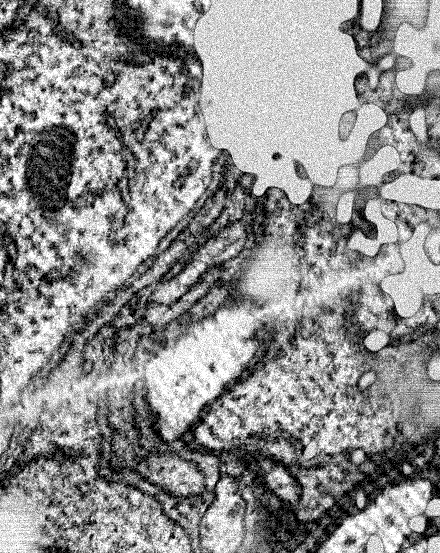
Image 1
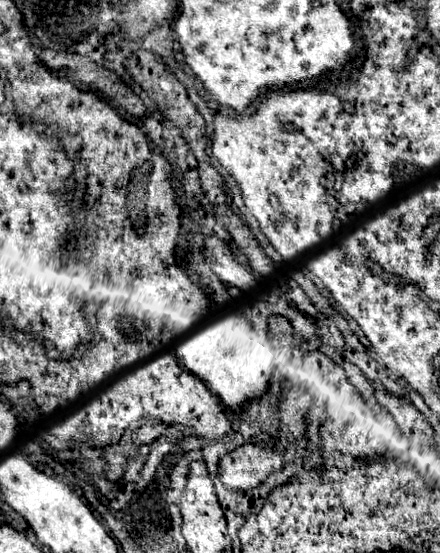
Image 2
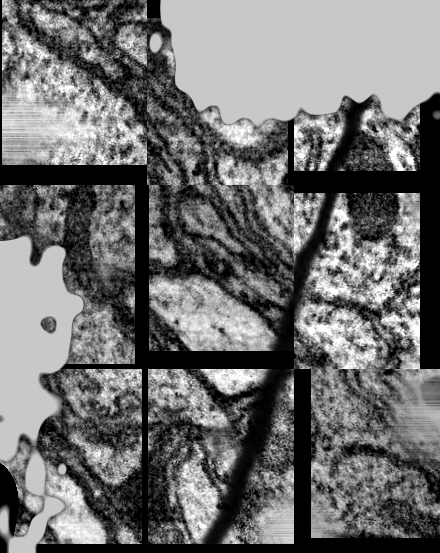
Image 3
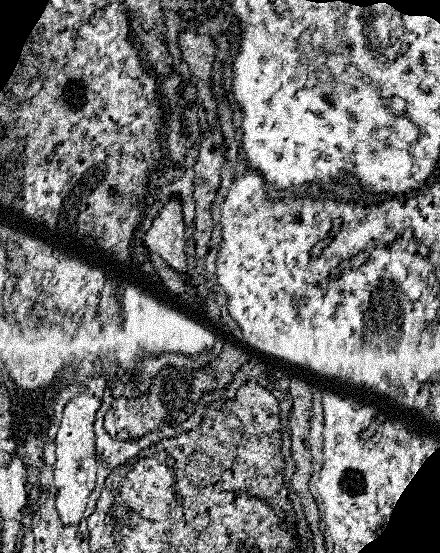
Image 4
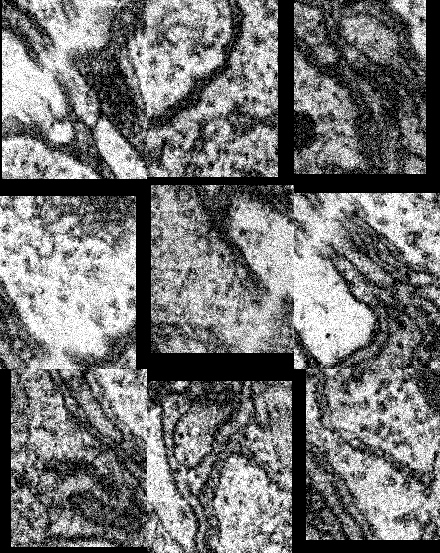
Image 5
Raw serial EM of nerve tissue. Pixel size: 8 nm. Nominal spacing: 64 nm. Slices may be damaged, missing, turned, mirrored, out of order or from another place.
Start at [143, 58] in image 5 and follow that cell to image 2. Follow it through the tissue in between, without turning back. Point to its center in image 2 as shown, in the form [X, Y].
[204, 526]

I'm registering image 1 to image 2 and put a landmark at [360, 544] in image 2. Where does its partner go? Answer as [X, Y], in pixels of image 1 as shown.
[74, 542]

